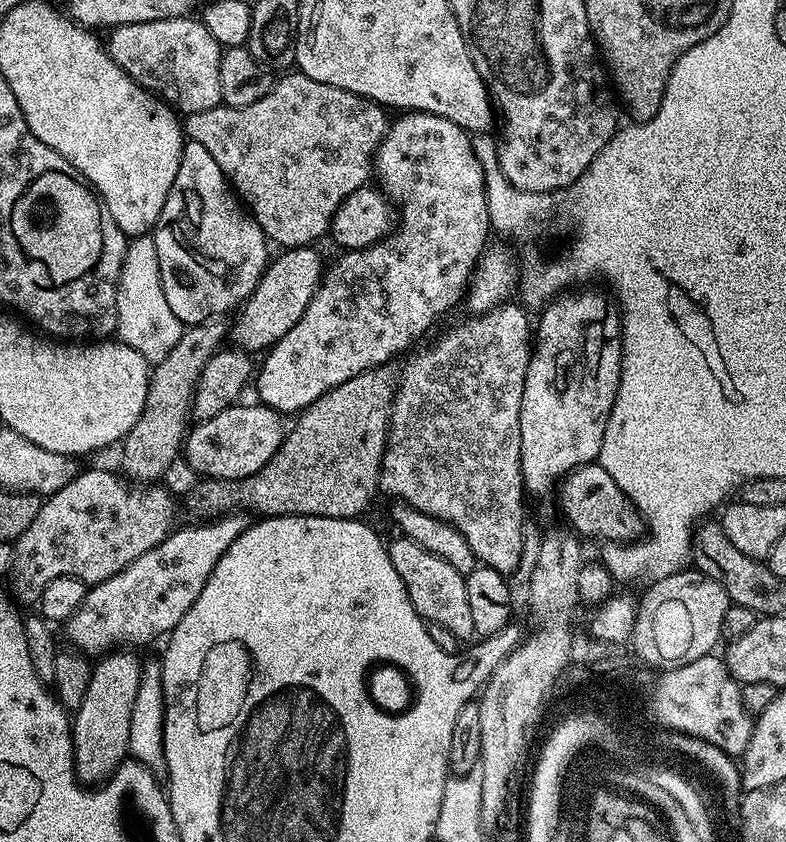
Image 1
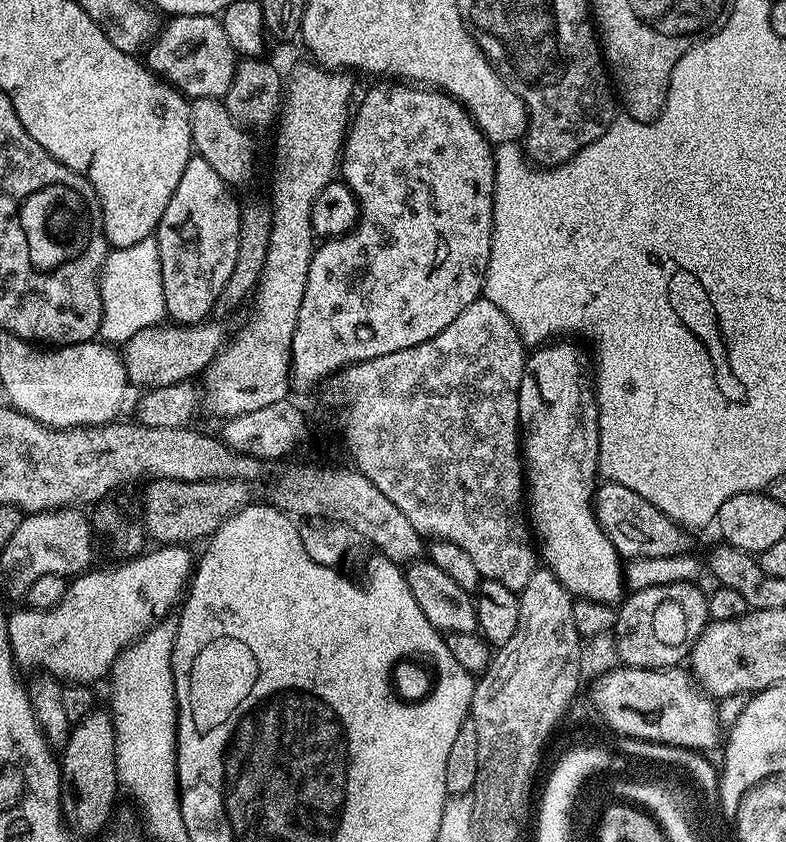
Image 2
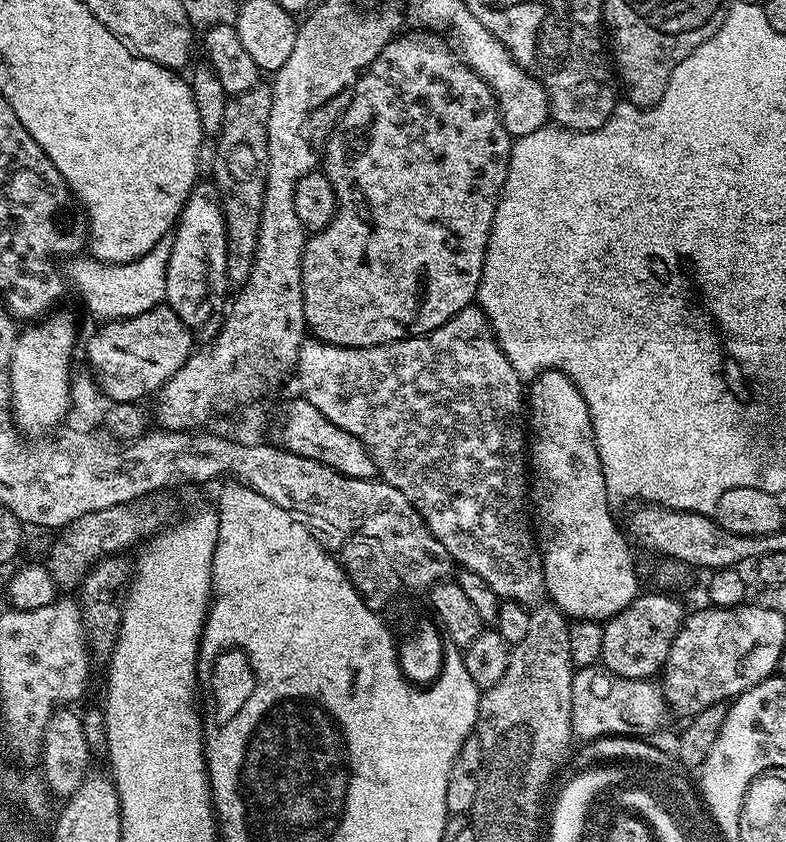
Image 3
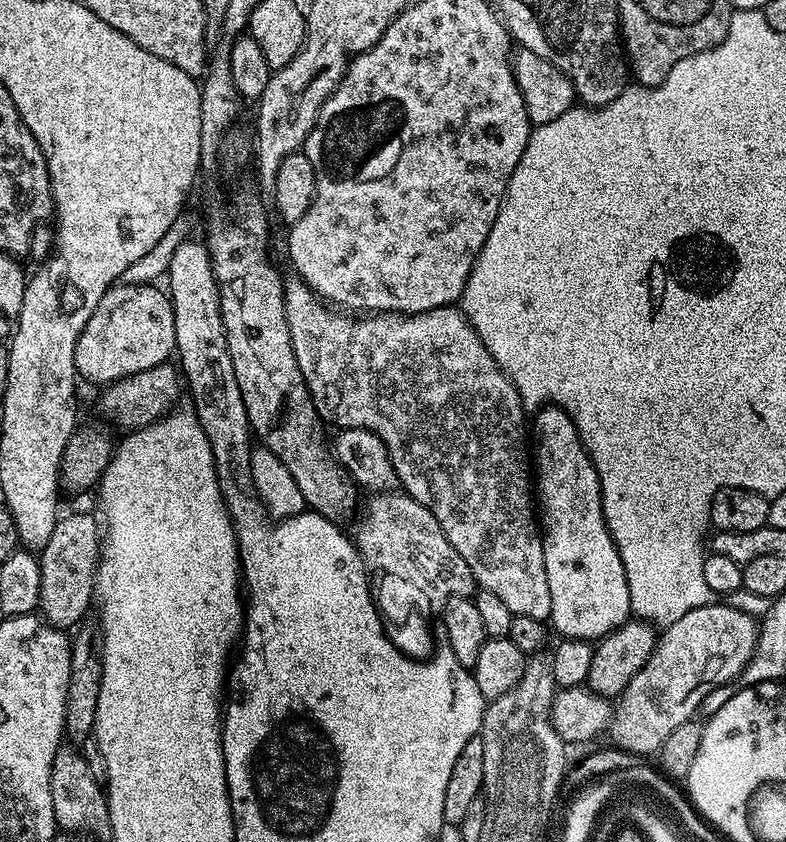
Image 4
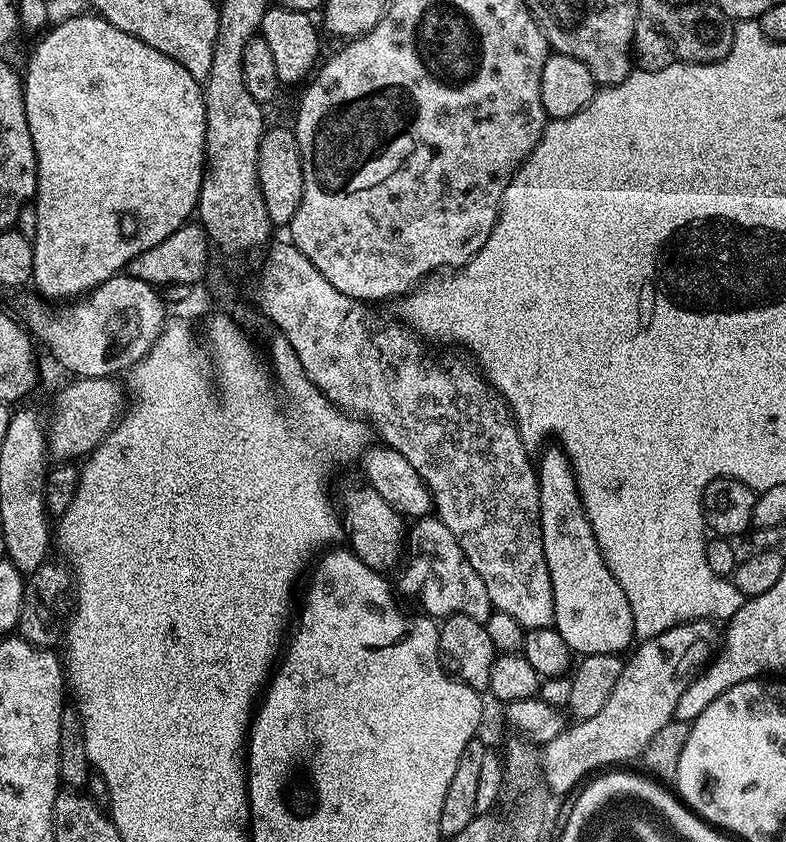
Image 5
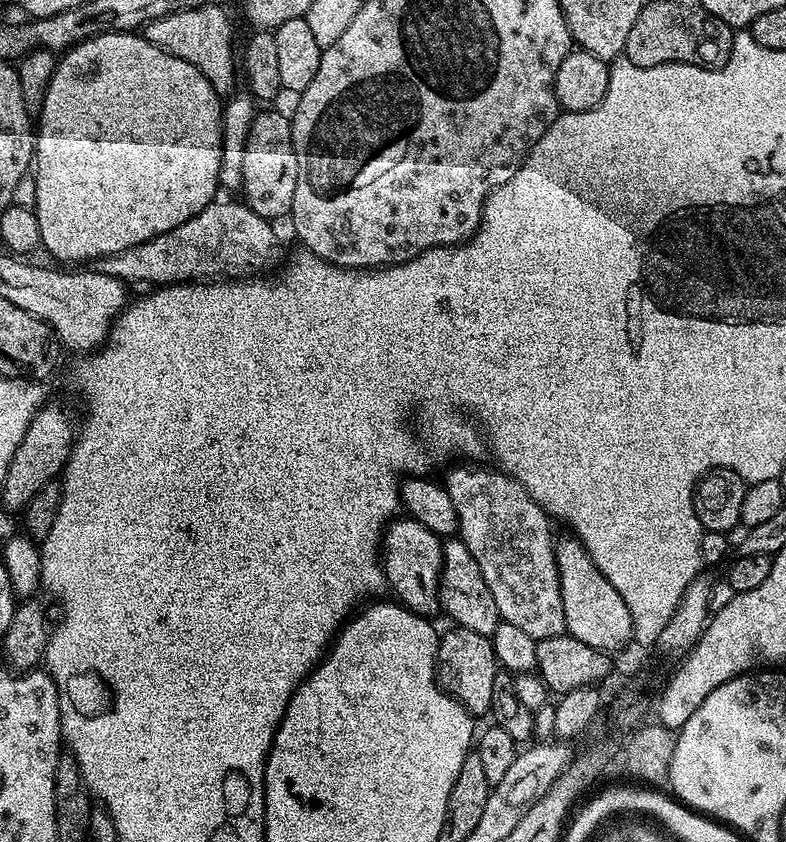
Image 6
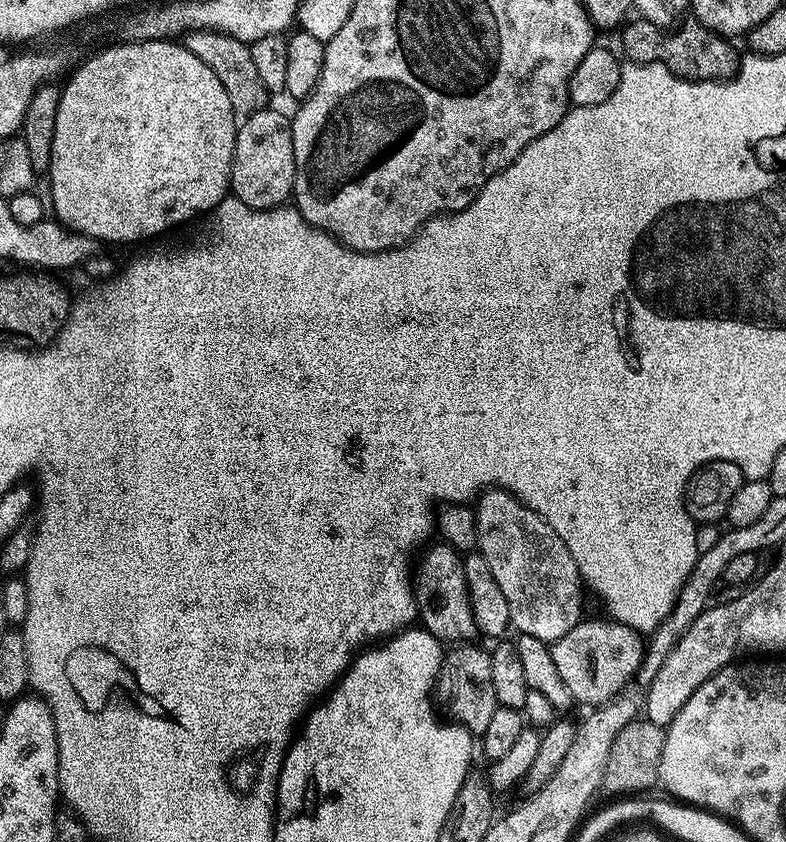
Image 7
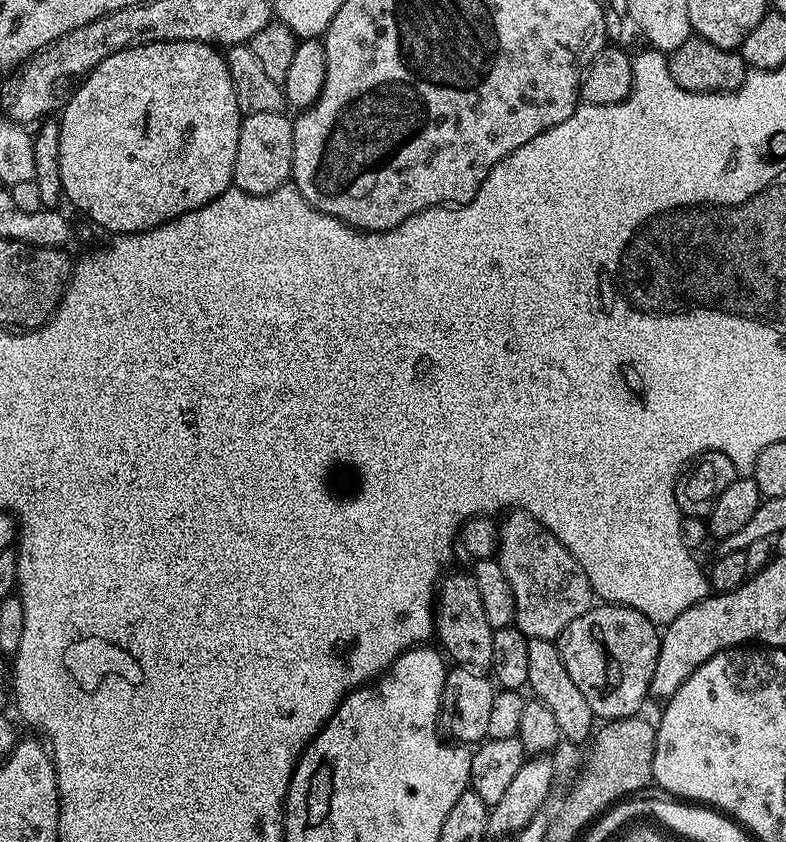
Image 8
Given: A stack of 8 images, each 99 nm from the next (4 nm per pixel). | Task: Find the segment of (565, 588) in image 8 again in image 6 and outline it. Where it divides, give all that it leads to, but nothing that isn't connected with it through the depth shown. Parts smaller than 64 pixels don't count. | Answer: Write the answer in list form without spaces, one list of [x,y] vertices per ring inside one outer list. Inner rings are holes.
[[[468,466],[472,468],[452,468],[448,472],[448,477],[442,480],[444,488],[450,494],[450,502],[454,502],[454,510],[458,510],[458,522],[460,523],[459,539],[464,541],[466,550],[470,550],[470,554],[474,554],[474,562],[478,562],[478,570],[482,570],[482,578],[486,578],[486,586],[490,586],[490,594],[494,594],[494,602],[498,605],[498,614],[501,621],[510,626],[518,626],[524,633],[530,634],[530,638],[535,640],[545,640],[546,638],[554,638],[555,636],[563,636],[568,631],[566,626],[566,610],[562,608],[562,586],[560,585],[560,575],[558,574],[558,562],[556,561],[556,544],[552,540],[552,528],[550,517],[538,506],[538,502],[534,502],[534,498],[530,498],[530,494],[520,481],[515,480],[513,476],[506,472],[501,472],[495,467],[492,468],[476,468],[480,466]]]

